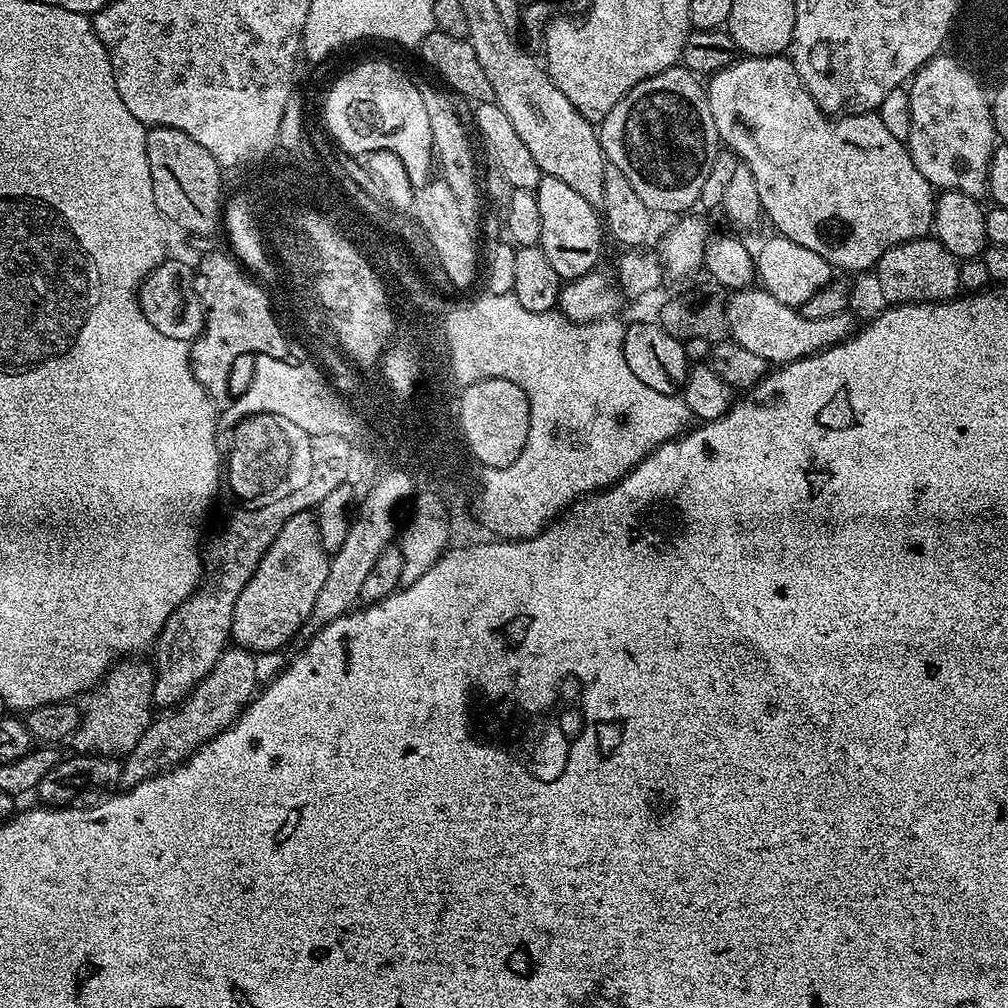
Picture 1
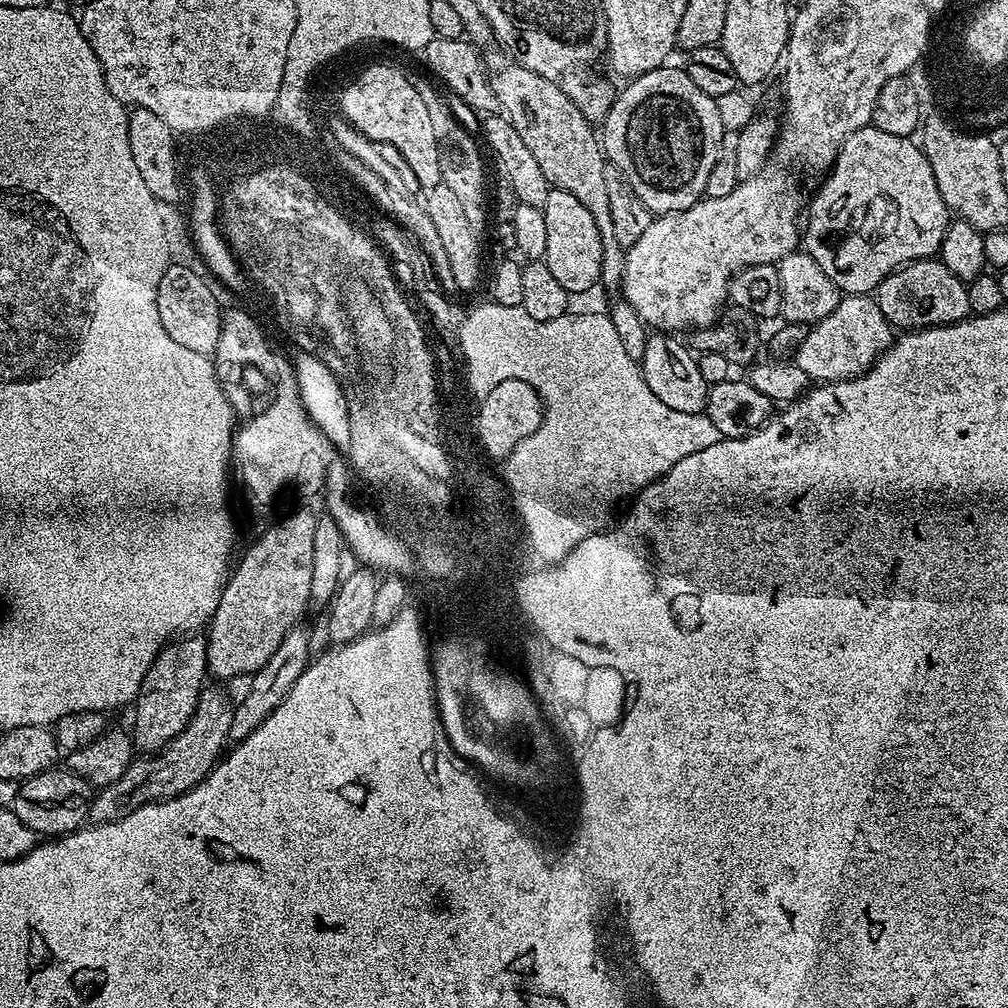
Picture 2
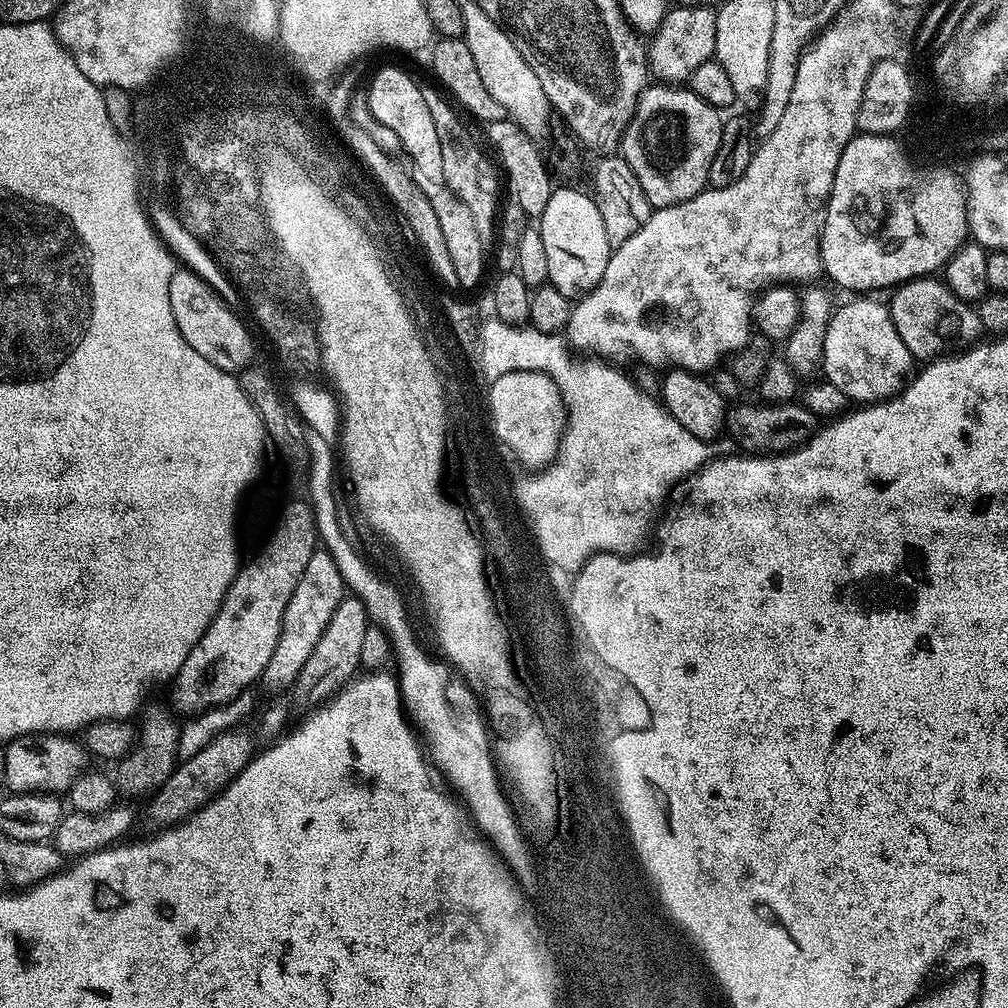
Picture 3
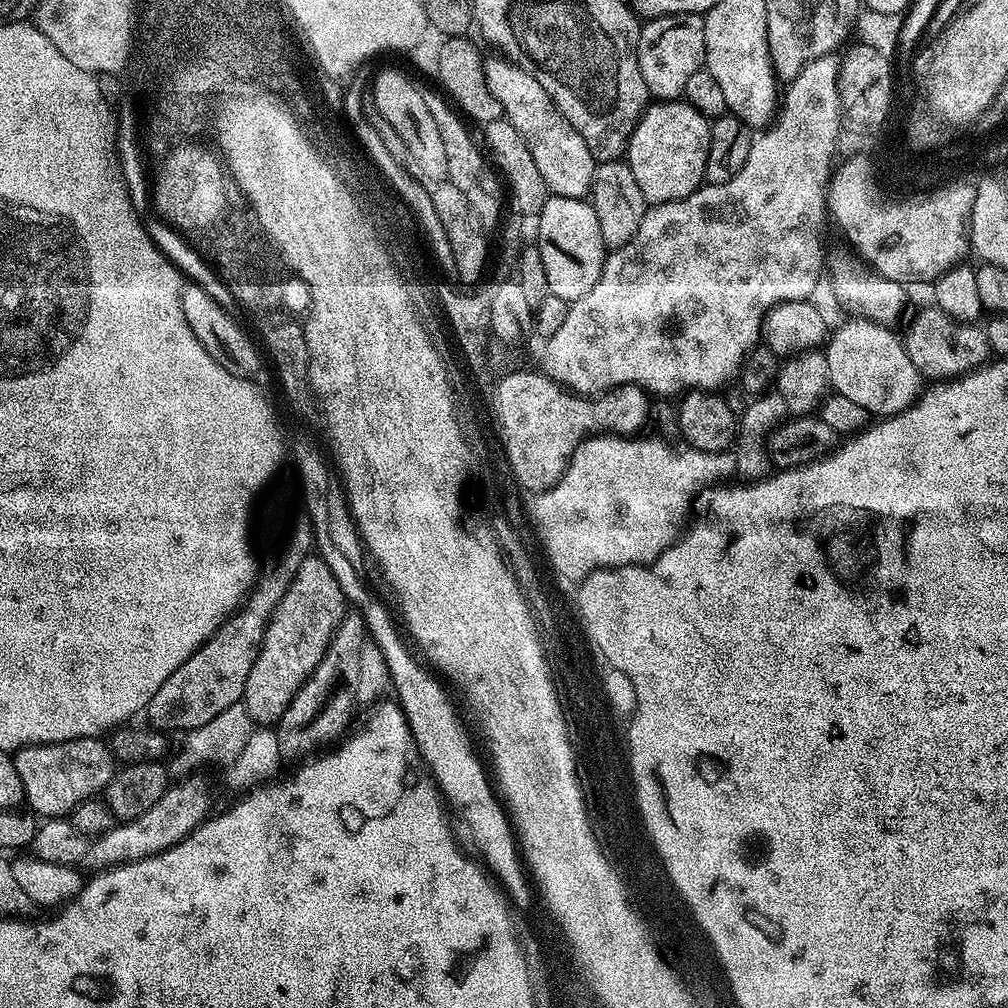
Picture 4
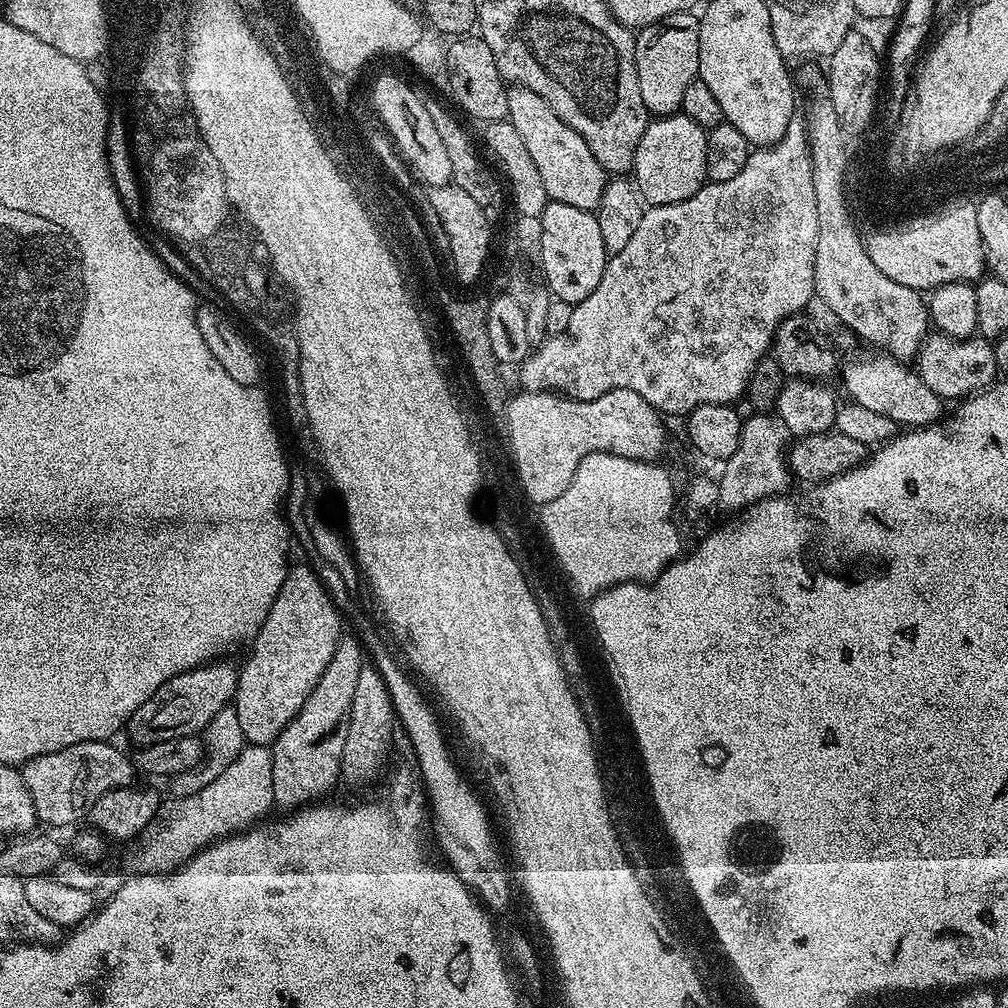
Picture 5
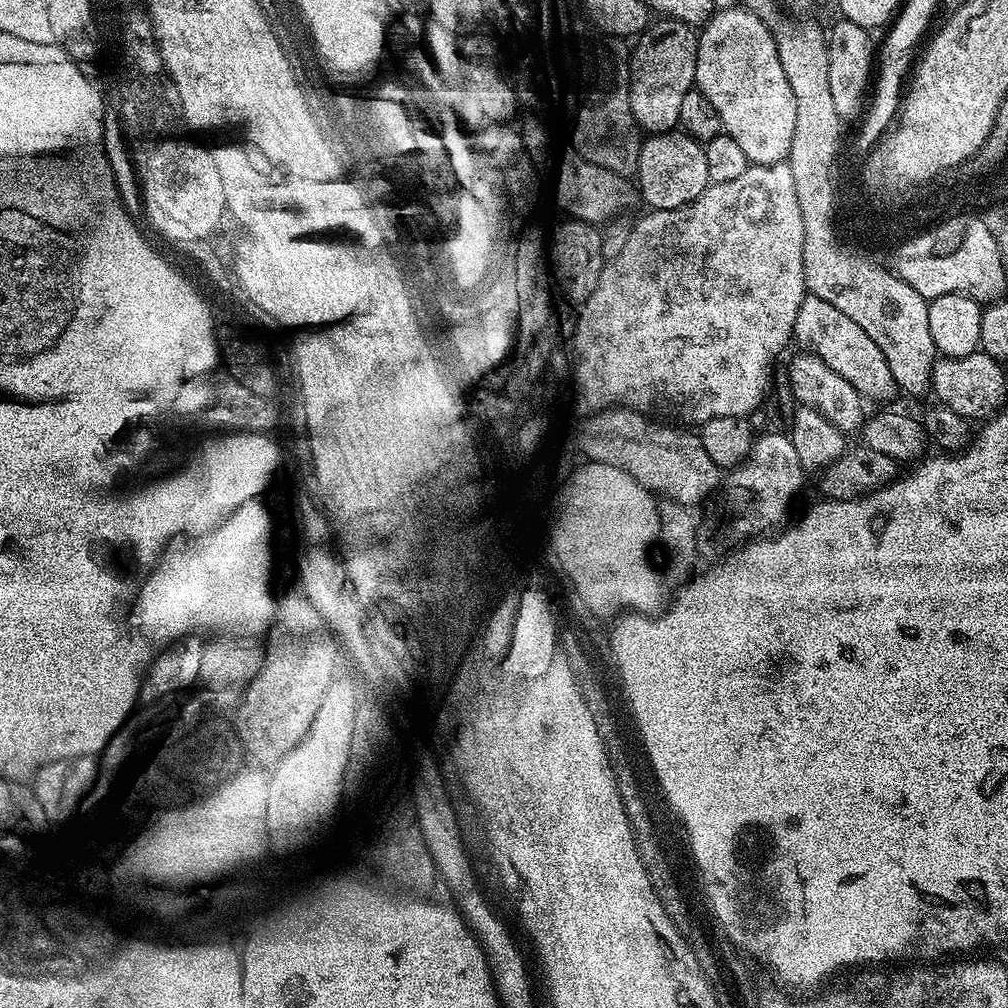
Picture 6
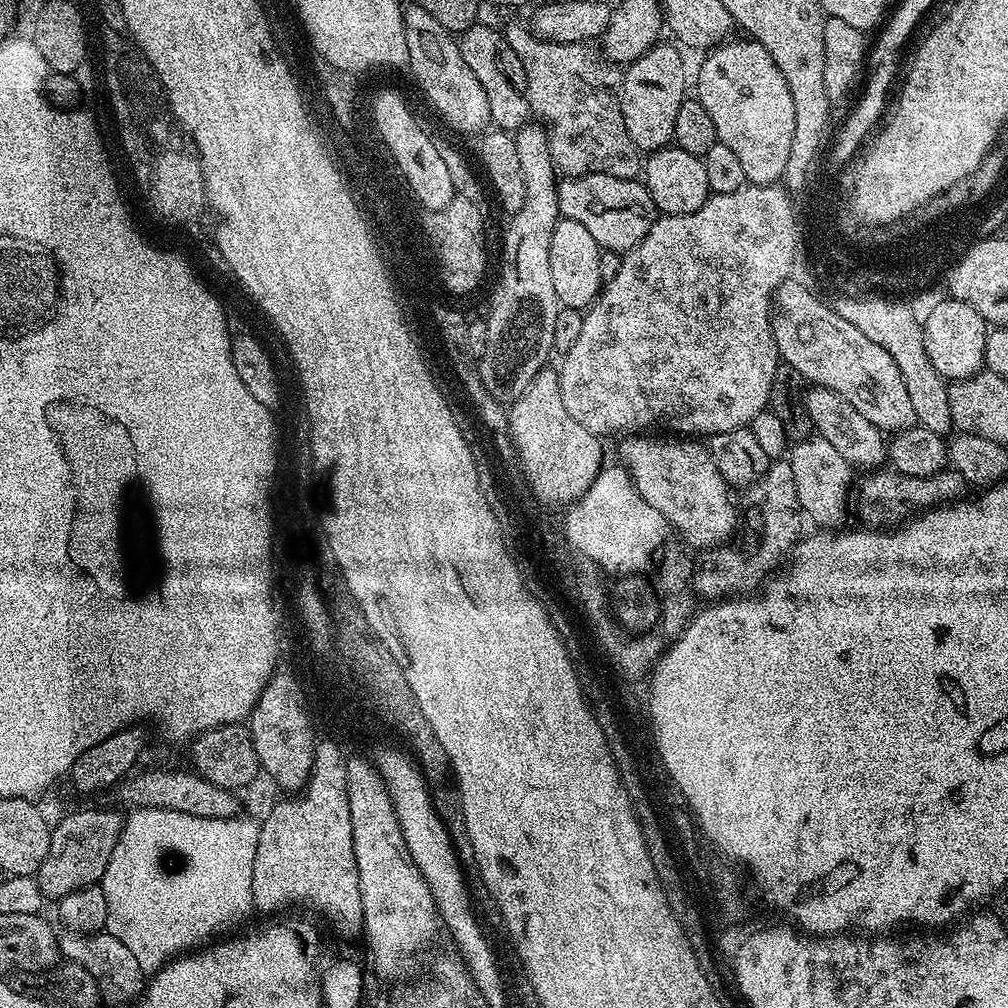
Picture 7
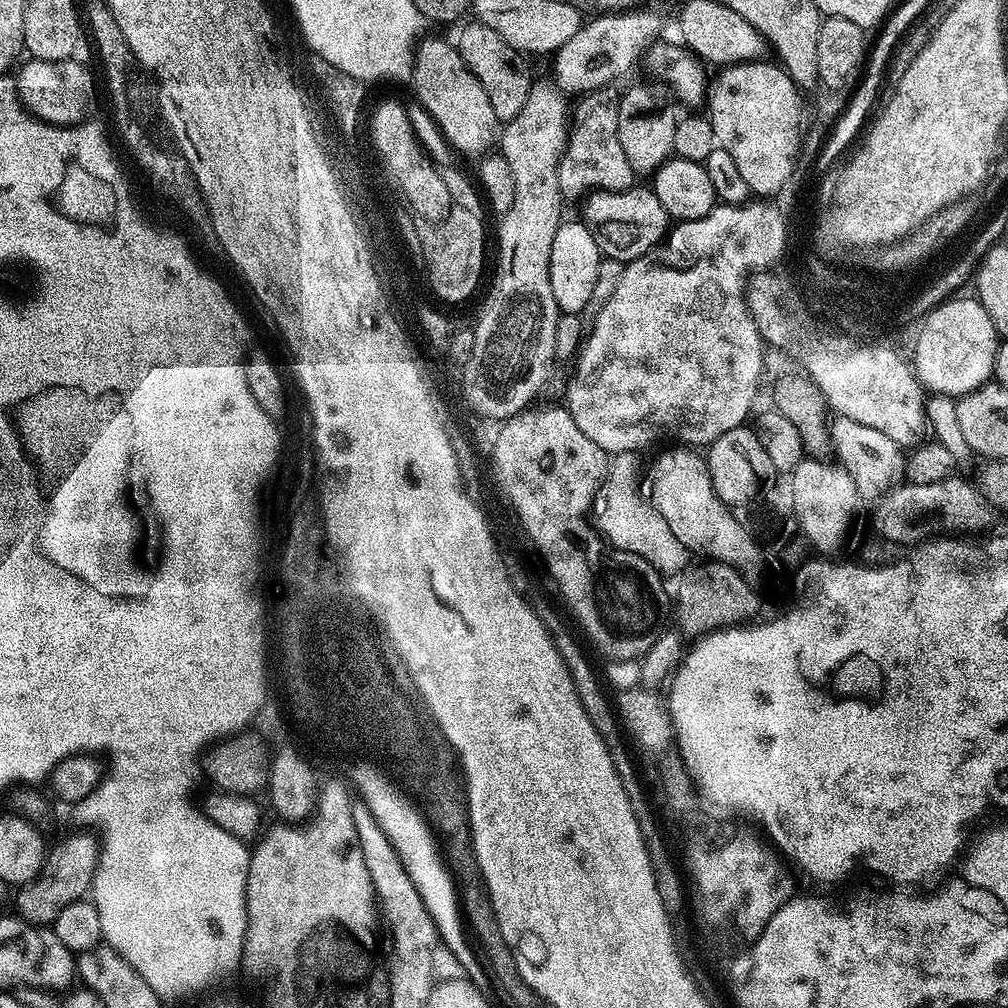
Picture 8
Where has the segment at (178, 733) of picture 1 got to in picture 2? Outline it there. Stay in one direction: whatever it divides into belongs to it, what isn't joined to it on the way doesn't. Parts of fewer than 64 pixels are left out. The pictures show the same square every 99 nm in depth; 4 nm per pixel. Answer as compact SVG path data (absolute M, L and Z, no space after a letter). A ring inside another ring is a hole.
M205 687L182 734L175 736L155 758L133 759L132 765L128 767L126 774L122 774L122 778L118 778L118 782L110 782L110 786L99 789L92 797L88 820L93 824L109 824L121 820L126 818L126 814L142 806L189 792L195 784L205 780L209 772L216 767L222 754L220 750L229 741L233 709L233 701L228 701L228 696L222 689Z

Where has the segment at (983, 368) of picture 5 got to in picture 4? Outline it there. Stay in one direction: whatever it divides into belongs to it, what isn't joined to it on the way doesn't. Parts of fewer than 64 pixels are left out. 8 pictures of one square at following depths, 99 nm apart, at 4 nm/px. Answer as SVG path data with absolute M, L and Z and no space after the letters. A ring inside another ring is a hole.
M924 308L908 324L908 333L903 333L904 349L910 354L910 362L928 382L947 382L955 377L973 372L989 359L988 339L983 327L972 322L956 320L941 308Z

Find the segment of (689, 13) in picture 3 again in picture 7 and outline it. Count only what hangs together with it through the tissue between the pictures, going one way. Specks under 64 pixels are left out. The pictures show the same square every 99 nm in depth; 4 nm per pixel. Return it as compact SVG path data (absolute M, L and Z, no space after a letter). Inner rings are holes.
M657 43L655 48L651 48L623 69L624 85L621 86L620 92L618 91L622 118L626 122L630 142L634 142L634 146L644 154L651 154L659 148L667 148L673 143L672 135L674 134L674 122L678 118L678 106L682 106L682 102L686 99L684 60L680 57L681 49L675 43L672 43L673 45L664 43Z

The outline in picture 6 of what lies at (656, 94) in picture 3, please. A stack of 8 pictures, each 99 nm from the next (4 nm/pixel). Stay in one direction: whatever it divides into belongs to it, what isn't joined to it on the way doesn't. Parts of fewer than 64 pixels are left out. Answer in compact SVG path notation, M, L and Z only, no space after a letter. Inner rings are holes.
M673 130L671 132L658 132L649 135L647 139L641 143L640 157L636 163L634 173L635 179L640 179L640 188L638 184L638 196L648 203L649 209L655 210L674 210L678 206L686 206L690 202L694 202L694 198L698 198L707 190L708 175L706 174L706 154L704 153L704 144L699 140L695 140L693 136L688 135L683 130Z

